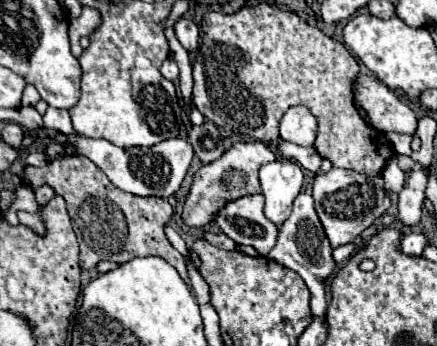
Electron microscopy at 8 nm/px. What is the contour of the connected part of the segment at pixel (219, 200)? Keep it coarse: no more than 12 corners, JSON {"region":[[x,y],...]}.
{"region":[[238,142],[192,178],[186,226],[204,228],[226,204],[260,194],[276,154]]}

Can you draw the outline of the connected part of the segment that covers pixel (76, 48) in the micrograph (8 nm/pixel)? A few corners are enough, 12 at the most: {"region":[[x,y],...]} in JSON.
{"region":[[82,8],[80,18],[70,22],[72,56],[82,54],[78,40],[100,26],[96,8]]}

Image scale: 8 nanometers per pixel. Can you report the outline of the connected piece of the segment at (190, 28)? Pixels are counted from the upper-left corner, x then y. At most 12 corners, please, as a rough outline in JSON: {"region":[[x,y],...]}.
{"region":[[180,18],[174,30],[188,52],[198,48],[198,26]]}

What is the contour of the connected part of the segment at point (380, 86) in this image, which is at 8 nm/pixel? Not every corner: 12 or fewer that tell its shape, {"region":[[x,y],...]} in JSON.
{"region":[[358,74],[352,86],[376,130],[412,134],[416,114],[384,82]]}

